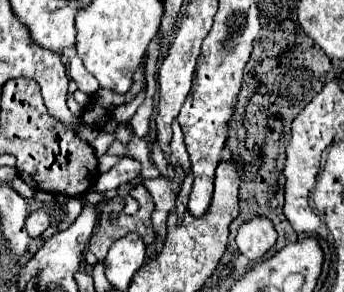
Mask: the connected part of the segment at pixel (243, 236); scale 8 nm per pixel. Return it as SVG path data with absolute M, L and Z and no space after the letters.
M253 217L245 225L241 225L237 233L237 247L239 253L245 255L249 261L259 261L277 241L277 233L273 223L265 217Z

